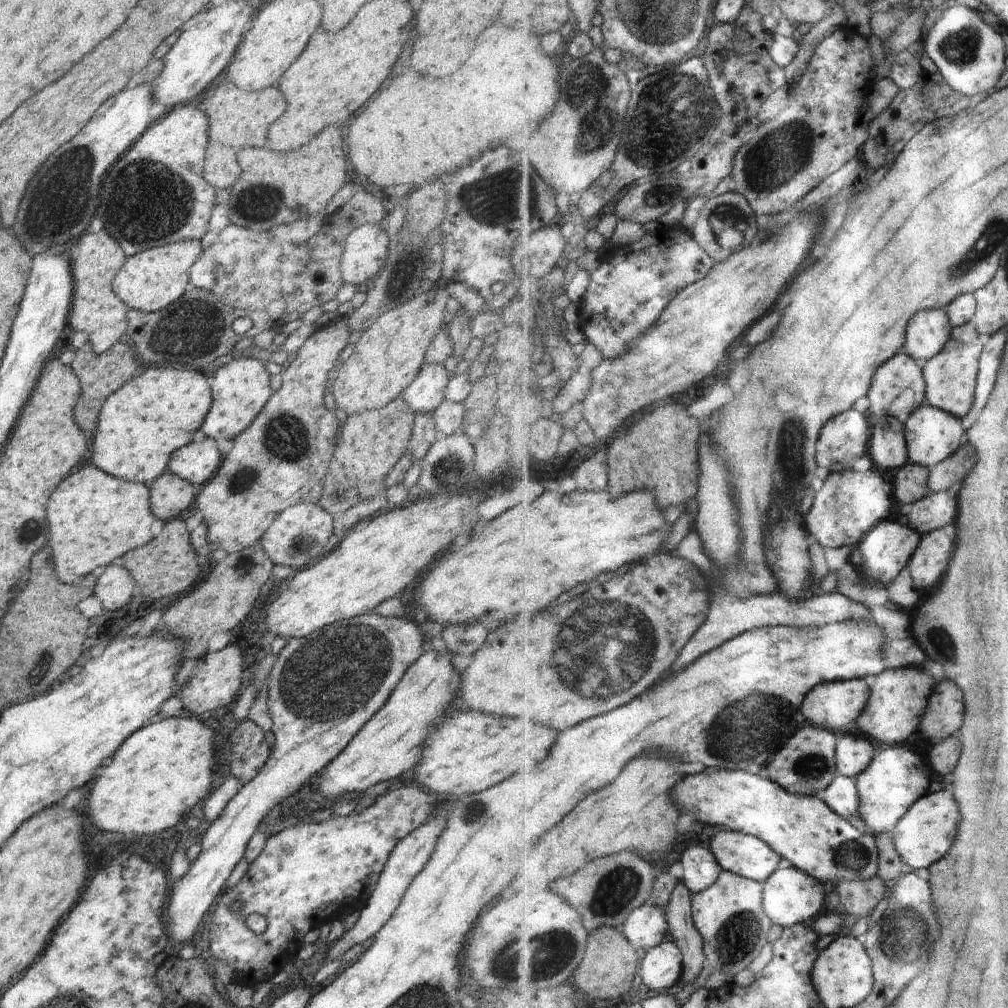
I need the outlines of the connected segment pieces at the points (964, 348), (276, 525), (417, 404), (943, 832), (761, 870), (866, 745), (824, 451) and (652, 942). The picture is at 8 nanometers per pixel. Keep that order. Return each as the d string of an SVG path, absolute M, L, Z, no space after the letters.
M972 323L953 327L953 337L949 344L936 357L923 363L926 384L929 387L930 404L950 410L950 414L958 414L958 418L966 418L974 404L976 382L978 382L978 358L984 352L984 342Z
M298 503L283 510L262 534L260 544L266 556L274 565L288 566L291 569L307 569L324 555L324 546L334 530L333 516L322 510L317 503Z
M424 363L412 384L402 392L402 399L408 402L415 414L434 412L445 399L449 380L450 374L443 364Z
M952 792L928 794L926 798L922 798L922 802L918 802L918 806L914 806L914 810L910 810L910 814L906 814L906 818L902 818L894 832L900 856L912 868L930 868L950 852L954 838L958 834L958 822L960 812Z
M726 829L726 832L720 832L711 842L711 849L724 871L732 870L763 883L768 882L786 864L777 850L754 835Z
M854 734L842 736L838 742L838 768L846 776L860 776L874 760L876 748L868 738Z
M858 410L840 414L822 432L822 442L818 444L820 466L836 470L850 470L868 452L870 444L870 424L866 416Z
M655 902L641 906L622 927L626 938L639 949L649 950L660 946L670 933L669 916Z

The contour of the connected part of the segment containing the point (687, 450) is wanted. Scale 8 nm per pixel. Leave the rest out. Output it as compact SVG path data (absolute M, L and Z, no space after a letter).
M684 404L662 406L634 424L626 436L620 436L610 448L610 492L622 498L636 490L654 490L658 506L664 510L688 504L700 490L700 448L702 426L698 418L688 416Z

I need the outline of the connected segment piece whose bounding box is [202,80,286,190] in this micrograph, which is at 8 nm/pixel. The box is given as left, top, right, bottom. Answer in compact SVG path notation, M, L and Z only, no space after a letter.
M220 80L205 97L204 102L206 110L203 113L209 124L209 145L206 150L202 178L205 178L206 182L209 182L210 186L214 186L214 188L220 188L220 190L232 188L241 174L237 152L248 146L264 148L266 130L274 120L278 120L284 114L286 100L278 88L266 87L247 93L232 82L222 84L222 80Z

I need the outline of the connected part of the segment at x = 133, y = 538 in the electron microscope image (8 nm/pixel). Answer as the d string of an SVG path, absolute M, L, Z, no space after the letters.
M91 464L64 477L56 486L46 504L46 520L50 534L47 549L52 554L56 576L60 582L71 584L77 583L90 573L100 572L108 565L115 564L127 552L149 543L153 539L150 526L154 524L156 518L150 508L150 490L145 483L110 476Z

